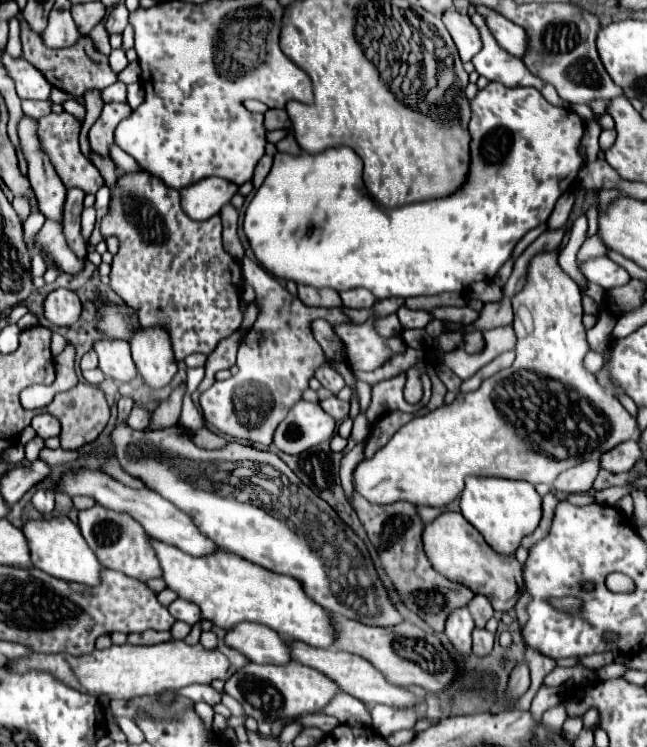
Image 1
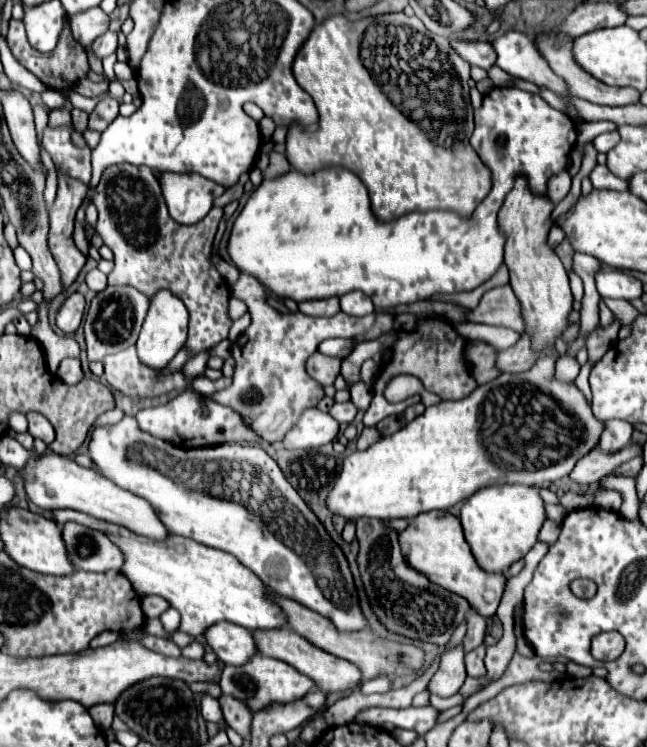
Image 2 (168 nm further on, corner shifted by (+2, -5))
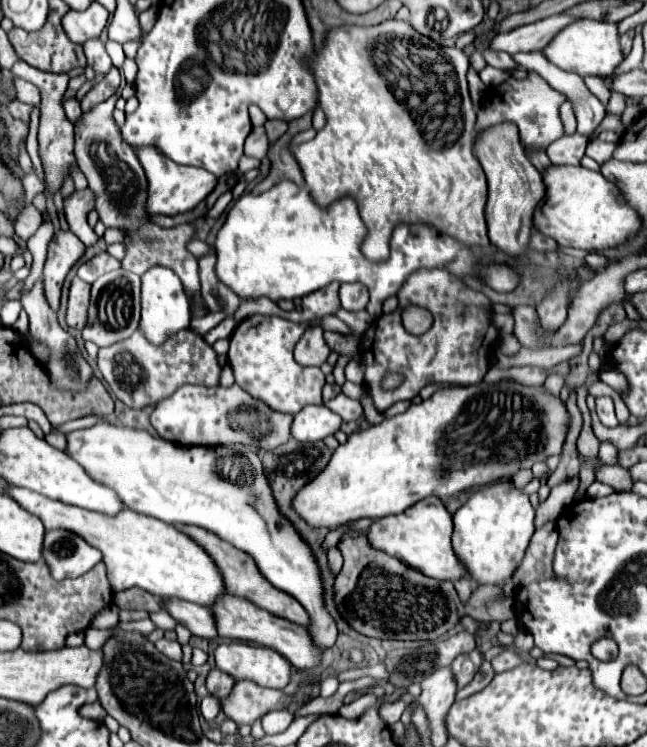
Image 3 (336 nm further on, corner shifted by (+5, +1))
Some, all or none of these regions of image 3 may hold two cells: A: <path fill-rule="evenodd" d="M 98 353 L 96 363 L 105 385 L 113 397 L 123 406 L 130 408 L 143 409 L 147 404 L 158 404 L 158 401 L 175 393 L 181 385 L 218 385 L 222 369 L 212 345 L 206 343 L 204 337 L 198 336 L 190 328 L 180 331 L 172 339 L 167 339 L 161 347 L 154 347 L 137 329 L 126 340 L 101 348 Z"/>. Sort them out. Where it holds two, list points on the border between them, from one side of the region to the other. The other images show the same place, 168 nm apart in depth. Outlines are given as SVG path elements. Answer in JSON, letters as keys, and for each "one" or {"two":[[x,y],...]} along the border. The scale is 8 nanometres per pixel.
{"A":"one"}

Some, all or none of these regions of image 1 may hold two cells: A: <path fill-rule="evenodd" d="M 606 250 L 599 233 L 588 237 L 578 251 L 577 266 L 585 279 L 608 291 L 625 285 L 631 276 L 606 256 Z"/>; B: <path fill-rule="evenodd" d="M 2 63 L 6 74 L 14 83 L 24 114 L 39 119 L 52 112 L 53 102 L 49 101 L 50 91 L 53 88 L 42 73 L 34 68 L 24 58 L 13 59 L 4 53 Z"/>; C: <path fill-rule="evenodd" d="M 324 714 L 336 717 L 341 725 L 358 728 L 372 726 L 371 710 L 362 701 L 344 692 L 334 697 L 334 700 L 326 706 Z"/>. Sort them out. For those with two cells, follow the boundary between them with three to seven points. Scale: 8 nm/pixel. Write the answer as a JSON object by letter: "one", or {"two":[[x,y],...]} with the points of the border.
{"A":{"two":[[605,256],[589,256],[577,262]]},"B":{"two":[[21,100],[28,98],[48,101]]},"C":"one"}

